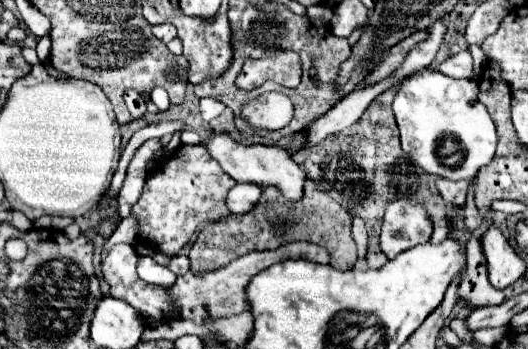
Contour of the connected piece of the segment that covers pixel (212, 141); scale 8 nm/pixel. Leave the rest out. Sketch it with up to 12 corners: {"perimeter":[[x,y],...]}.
{"perimeter":[[229,132],[201,142],[237,182],[303,196],[305,172],[279,146],[245,146]]}

